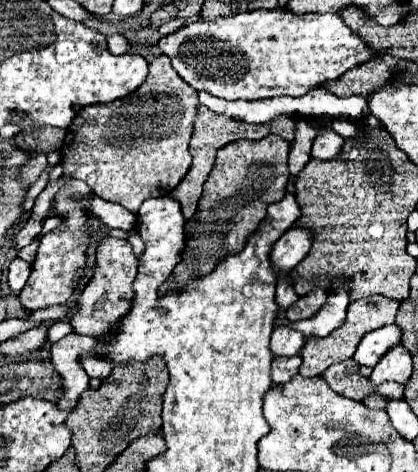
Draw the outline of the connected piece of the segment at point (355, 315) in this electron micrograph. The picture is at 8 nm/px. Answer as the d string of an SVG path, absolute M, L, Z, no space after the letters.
M375 294L375 296L367 296L367 298L361 298L353 304L349 304L349 310L347 310L347 320L341 328L337 328L333 334L329 334L327 338L321 338L321 340L307 340L303 350L301 350L301 358L303 358L303 364L301 364L301 370L299 374L303 378L315 378L315 376L321 376L331 364L335 362L343 362L343 360L349 360L353 358L363 334L371 332L371 330L377 330L381 326L387 326L387 324L393 324L395 322L395 314L397 314L397 308L399 308L399 302L395 300L389 300L381 294Z

